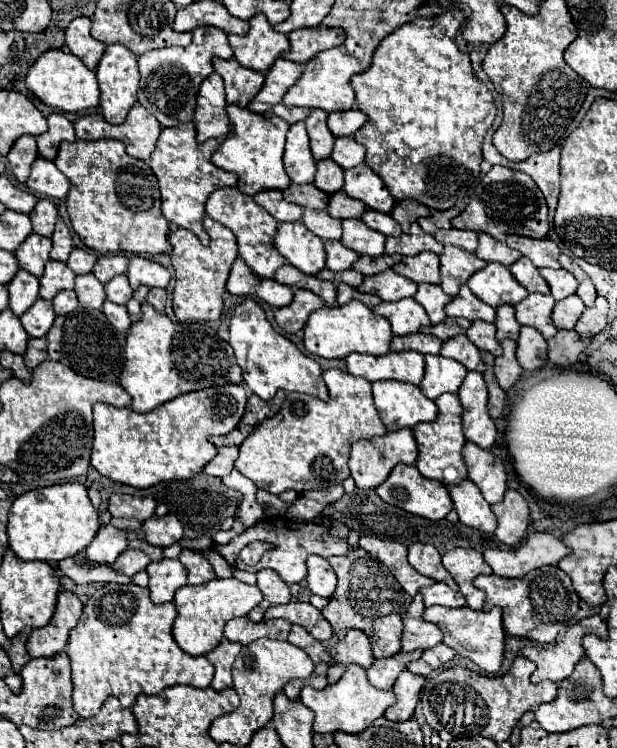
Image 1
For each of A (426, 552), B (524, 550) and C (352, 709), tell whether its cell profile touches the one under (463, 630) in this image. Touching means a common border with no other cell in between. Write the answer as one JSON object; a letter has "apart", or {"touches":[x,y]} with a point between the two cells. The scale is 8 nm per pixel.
{"A":"apart","B":"apart","C":"apart"}

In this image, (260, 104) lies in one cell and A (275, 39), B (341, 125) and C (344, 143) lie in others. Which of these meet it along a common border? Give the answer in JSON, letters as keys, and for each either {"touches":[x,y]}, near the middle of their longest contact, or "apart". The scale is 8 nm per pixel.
{"A":{"touches":[273,63]},"B":"apart","C":"apart"}

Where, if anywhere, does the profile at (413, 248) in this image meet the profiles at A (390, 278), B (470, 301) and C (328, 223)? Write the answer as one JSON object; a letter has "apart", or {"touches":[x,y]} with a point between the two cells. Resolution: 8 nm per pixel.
{"A":"apart","B":"apart","C":"apart"}

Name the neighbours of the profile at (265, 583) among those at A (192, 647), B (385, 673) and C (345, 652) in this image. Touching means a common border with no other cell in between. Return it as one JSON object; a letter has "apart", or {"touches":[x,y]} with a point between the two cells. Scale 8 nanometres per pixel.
{"A":{"touches":[260,590]},"B":"apart","C":"apart"}

